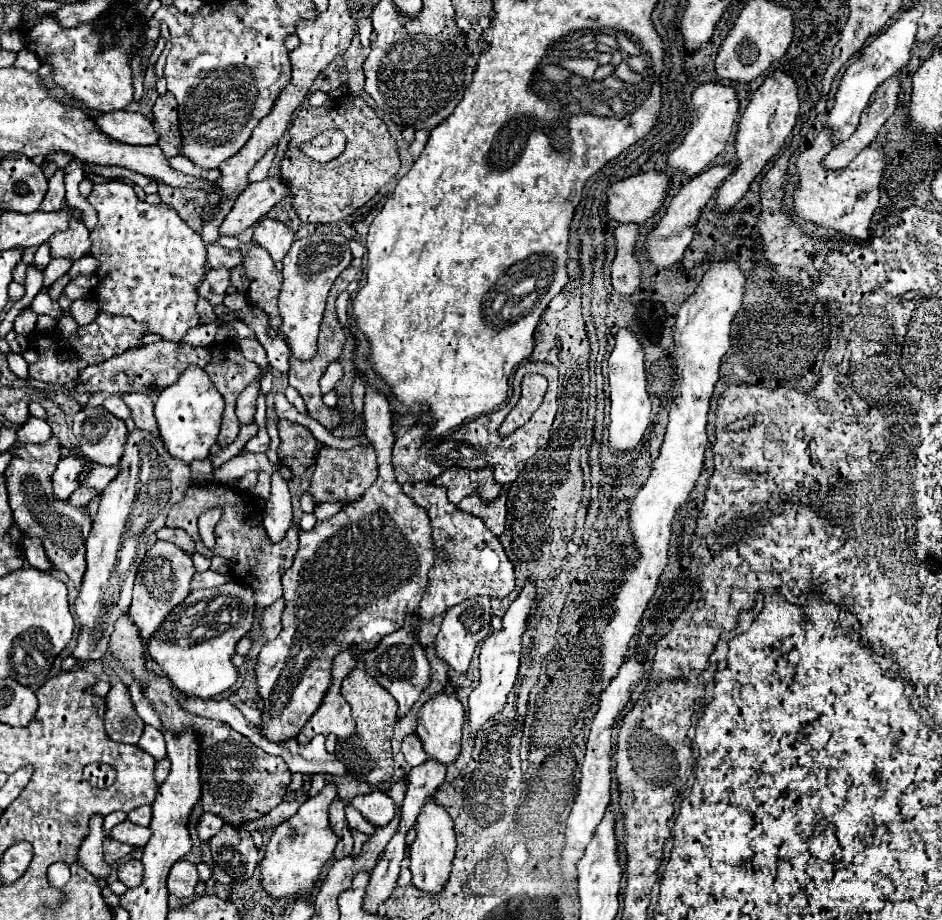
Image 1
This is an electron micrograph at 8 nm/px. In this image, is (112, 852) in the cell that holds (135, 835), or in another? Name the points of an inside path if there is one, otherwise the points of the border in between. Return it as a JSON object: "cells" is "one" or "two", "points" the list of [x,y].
{"cells":"two","points":[[109,838],[111,840],[116,840],[117,842],[122,842],[134,847]]}

